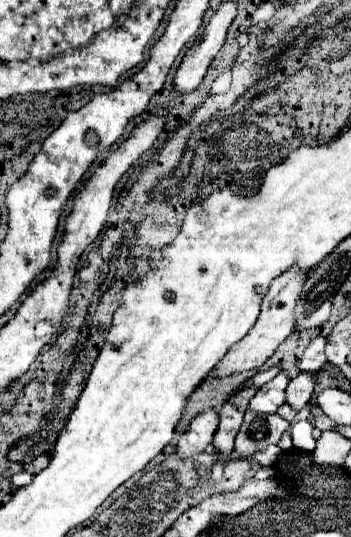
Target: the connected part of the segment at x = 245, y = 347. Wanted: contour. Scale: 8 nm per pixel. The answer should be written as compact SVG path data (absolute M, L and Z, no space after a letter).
M292 266L288 272L280 274L272 282L268 294L262 300L262 310L260 310L258 322L250 328L250 332L240 342L236 342L228 350L228 354L218 362L218 366L212 370L210 376L228 376L234 372L246 372L246 370L260 368L276 352L276 348L290 334L294 334L294 306L296 306L298 298L302 296L302 288L306 284L306 278L310 278L310 274L312 274L312 270L298 270L298 266Z

